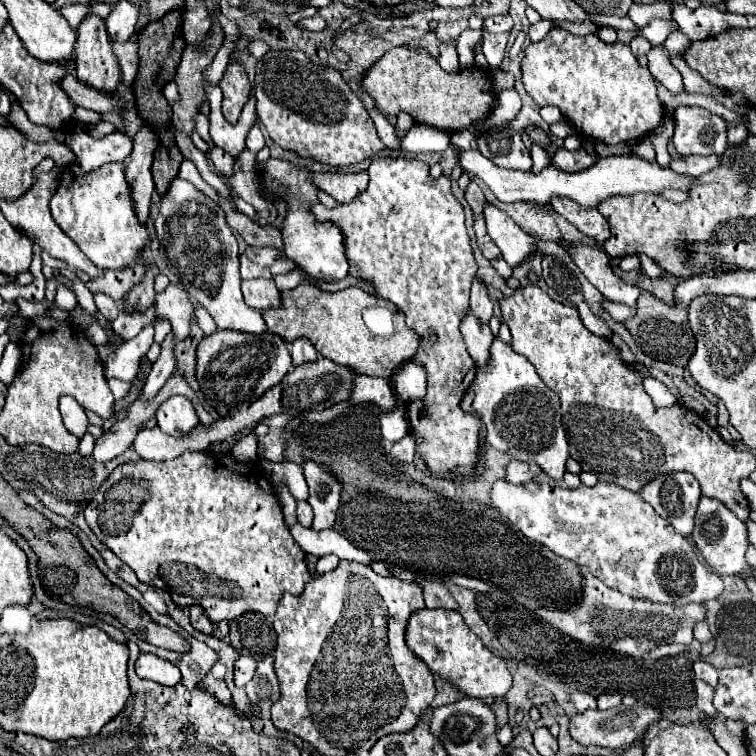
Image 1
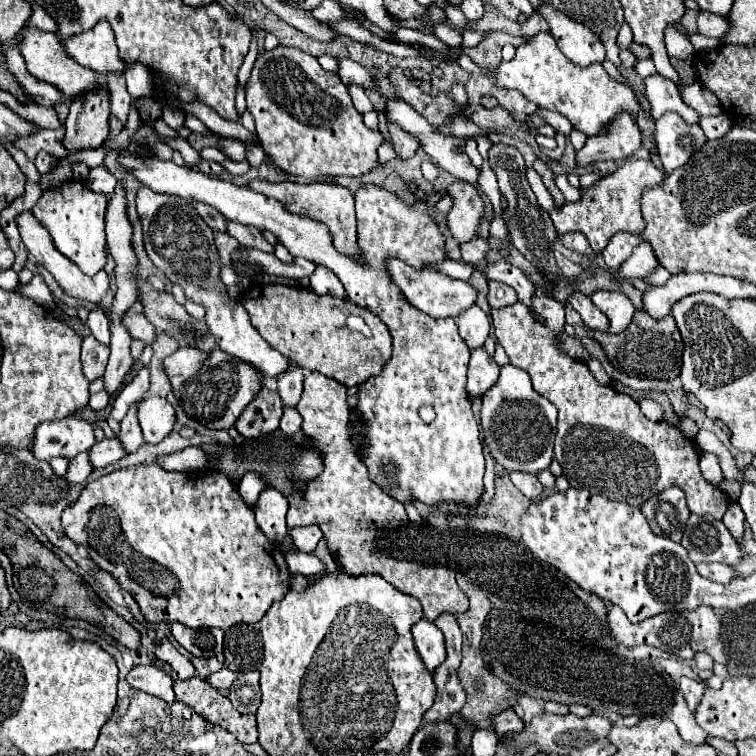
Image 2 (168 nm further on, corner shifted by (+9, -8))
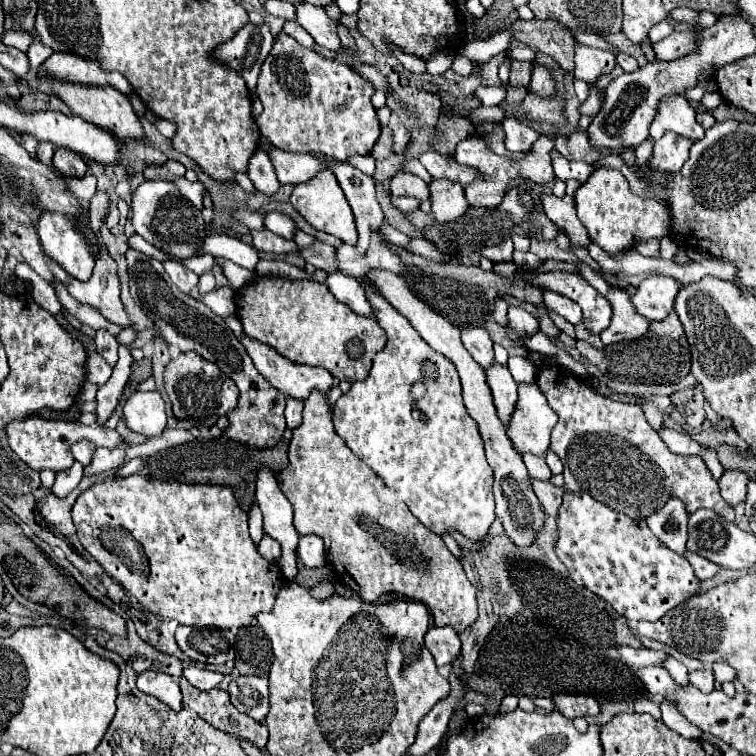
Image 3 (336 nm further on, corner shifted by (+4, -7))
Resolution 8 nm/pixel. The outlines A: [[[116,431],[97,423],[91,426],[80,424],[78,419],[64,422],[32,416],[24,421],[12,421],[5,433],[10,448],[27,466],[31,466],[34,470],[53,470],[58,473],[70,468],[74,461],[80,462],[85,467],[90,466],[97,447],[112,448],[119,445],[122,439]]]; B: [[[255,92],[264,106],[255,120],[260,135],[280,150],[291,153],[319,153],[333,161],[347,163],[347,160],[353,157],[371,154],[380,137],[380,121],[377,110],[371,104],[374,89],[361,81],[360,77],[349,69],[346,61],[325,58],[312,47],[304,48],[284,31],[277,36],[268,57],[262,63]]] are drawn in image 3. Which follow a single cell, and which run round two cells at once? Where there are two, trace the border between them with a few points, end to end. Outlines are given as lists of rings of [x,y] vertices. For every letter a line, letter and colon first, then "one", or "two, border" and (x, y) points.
A: two, border (97, 446), (88, 440), (77, 441), (70, 448), (71, 456), (74, 460)
B: one

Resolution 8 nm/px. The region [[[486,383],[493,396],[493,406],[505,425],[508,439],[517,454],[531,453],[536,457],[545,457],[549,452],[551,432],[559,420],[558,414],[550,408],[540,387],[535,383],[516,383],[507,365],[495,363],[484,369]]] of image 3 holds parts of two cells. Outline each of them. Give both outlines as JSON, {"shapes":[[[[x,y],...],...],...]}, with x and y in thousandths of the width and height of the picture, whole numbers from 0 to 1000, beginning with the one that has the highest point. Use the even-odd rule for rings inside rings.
{"shapes":[[[[655,480],[640,488],[643,507],[652,524],[652,537],[656,540],[664,560],[672,560],[673,549],[680,544],[684,530],[684,507],[671,483]]],[[[684,507],[684,530],[680,544],[673,549],[672,560],[668,561],[669,574],[677,585],[677,591],[684,601],[702,599],[709,604],[721,604],[726,598],[729,586],[729,571],[738,558],[738,548],[728,540],[714,512],[708,507]]]]}

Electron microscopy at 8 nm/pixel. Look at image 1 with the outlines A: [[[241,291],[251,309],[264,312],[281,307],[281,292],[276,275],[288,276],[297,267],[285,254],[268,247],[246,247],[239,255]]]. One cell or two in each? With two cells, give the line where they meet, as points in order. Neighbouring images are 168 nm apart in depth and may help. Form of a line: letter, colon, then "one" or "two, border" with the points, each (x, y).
A: two, border (275, 279), (259, 277), (241, 280)

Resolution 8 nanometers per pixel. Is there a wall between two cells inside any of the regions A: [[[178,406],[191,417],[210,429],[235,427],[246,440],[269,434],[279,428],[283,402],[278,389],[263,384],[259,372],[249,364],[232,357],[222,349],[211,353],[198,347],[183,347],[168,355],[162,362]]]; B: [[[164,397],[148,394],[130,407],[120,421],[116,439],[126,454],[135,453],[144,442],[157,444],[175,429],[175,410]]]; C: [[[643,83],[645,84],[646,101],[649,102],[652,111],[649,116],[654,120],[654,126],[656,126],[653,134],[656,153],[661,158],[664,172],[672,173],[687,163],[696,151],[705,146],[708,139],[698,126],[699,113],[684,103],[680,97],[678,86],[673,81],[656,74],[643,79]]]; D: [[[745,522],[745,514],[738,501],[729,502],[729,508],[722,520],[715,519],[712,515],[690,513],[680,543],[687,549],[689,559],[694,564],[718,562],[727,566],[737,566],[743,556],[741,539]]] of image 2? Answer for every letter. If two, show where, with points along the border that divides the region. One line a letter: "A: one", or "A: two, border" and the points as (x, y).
A: two, border (262, 383), (254, 397), (234, 421), (234, 425)
B: two, border (136, 404), (136, 419), (144, 441)
C: two, border (654, 120), (667, 112), (673, 111), (685, 122), (697, 123)
D: two, border (722, 520), (726, 529), (740, 543)

